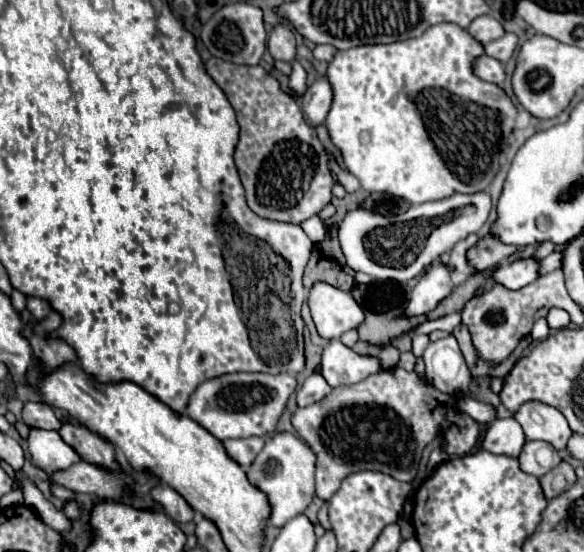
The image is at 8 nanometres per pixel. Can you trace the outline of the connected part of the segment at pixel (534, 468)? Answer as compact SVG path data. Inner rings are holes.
M525 441L521 453L519 453L519 465L525 473L531 473L535 477L545 475L561 461L561 455L551 443L543 441Z

